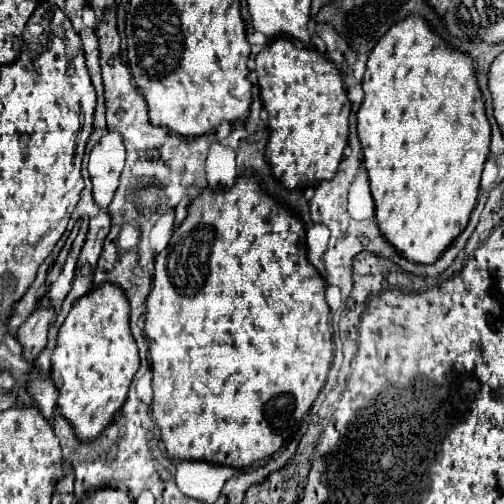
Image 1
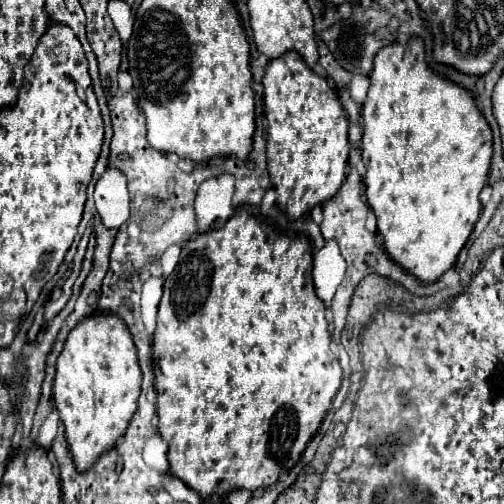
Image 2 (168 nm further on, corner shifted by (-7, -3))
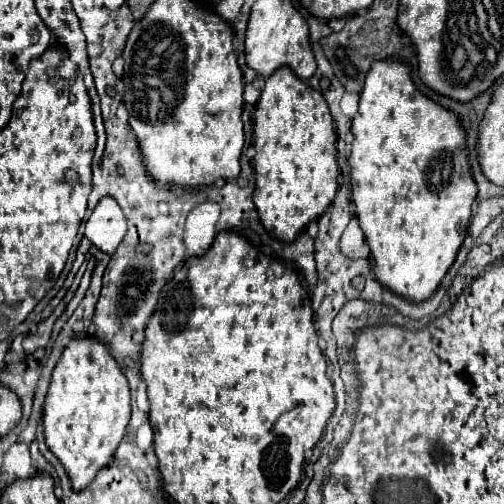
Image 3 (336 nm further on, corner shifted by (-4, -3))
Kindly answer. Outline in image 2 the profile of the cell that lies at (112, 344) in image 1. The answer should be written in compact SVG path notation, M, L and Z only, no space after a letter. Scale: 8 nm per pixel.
M94 312L80 326L72 328L64 342L64 350L56 362L56 376L54 376L54 406L60 412L60 420L66 428L66 440L70 446L70 454L78 472L84 472L98 460L98 456L110 450L116 440L126 432L134 412L138 410L138 396L142 384L142 370L138 366L136 344L132 342L132 334L128 334L128 326L116 318L116 314L100 314Z

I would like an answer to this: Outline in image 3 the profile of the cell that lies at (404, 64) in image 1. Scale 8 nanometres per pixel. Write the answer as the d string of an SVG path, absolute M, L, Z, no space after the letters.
M383 60L373 62L365 78L359 110L351 120L351 134L353 142L347 158L351 168L351 202L355 204L355 216L369 244L371 258L375 260L375 278L381 286L393 290L393 294L401 298L425 302L455 262L477 196L461 122L453 112L443 110L415 88L407 64Z

